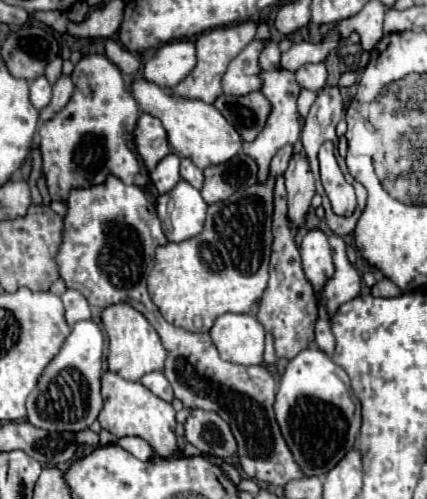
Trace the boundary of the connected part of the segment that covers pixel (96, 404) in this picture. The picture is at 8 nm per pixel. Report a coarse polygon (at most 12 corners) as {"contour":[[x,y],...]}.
{"contour":[[78,321],[26,401],[46,431],[84,431],[102,409],[104,335]]}

